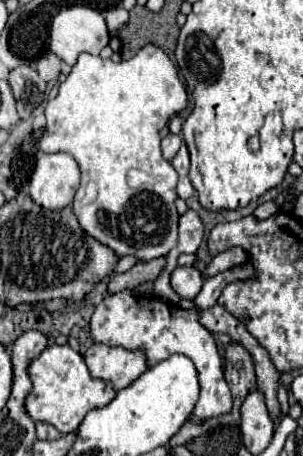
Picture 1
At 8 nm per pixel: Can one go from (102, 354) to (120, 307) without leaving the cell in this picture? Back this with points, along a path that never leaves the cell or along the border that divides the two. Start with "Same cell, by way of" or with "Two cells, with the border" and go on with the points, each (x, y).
Two cells, with the border (94, 342), (104, 343), (105, 345), (110, 346), (121, 346), (125, 347), (125, 349), (130, 350), (145, 348), (147, 354), (148, 367)

